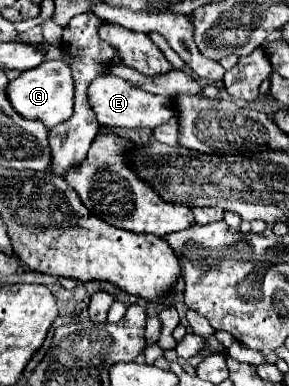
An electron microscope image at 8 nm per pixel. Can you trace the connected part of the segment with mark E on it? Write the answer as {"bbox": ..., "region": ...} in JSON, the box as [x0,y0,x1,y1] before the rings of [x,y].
{"bbox":[87,75,173,129],"region":[[[113,75],[97,77],[91,81],[87,89],[87,101],[97,115],[101,125],[109,127],[131,127],[131,129],[155,129],[167,123],[173,117],[171,101],[167,97],[159,97],[153,93],[143,93],[143,89],[133,87],[129,81],[123,81]]]}

